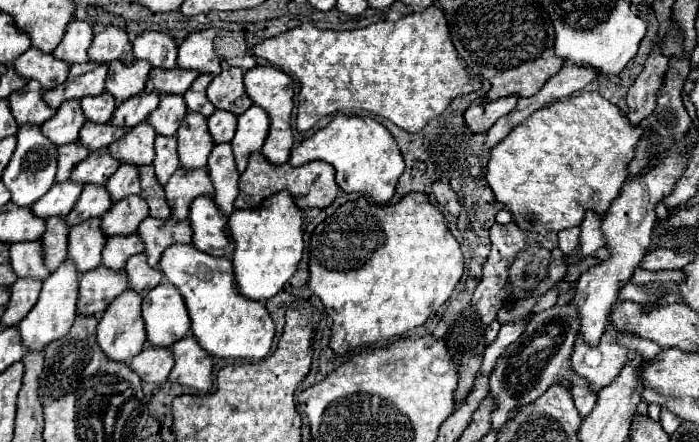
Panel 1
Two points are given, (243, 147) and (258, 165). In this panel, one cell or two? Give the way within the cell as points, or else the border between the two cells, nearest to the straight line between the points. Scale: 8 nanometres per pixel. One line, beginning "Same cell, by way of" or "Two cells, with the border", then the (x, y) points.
Two cells, with the border (240, 174), (243, 174), (245, 172), (245, 169), (248, 165), (249, 157), (254, 152), (260, 151)

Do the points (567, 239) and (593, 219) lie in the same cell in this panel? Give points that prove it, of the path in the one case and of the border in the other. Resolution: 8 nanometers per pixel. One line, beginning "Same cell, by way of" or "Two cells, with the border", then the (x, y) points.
Two cells, with the border (564, 258), (573, 258), (580, 253), (580, 227)

